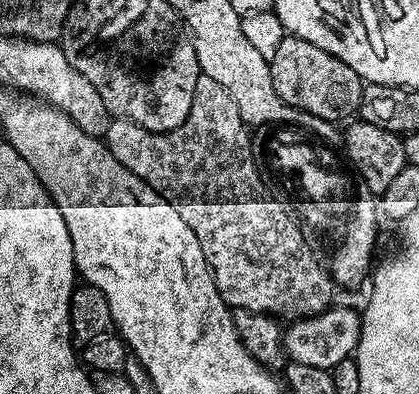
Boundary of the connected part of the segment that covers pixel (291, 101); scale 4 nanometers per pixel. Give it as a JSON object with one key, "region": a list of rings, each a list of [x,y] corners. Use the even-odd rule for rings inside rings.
{"region":[[[285,36],[282,44],[272,50],[270,65],[274,92],[278,92],[280,99],[293,110],[301,110],[310,116],[318,116],[322,120],[337,124],[351,119],[359,111],[366,85],[364,79],[358,76],[358,72],[354,72],[354,68],[350,68],[350,64],[318,48],[318,44]]]}

